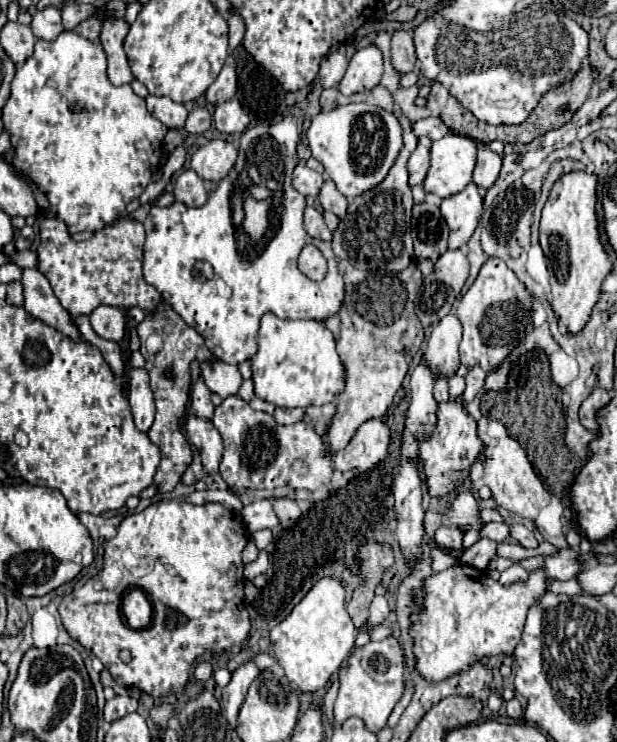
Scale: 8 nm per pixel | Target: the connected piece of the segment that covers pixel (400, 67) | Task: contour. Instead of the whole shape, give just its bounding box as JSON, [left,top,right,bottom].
[391,31,417,75]

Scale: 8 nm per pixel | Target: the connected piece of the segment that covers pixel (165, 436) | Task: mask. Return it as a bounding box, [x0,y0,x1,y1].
[137,301,211,493]

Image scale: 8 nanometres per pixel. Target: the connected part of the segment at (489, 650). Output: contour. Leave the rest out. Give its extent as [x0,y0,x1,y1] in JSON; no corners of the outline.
[409,549,585,683]

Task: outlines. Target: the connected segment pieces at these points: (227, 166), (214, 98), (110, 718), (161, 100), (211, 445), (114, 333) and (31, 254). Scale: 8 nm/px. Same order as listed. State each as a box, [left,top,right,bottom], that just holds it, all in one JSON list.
[[191,139,237,183],[205,63,237,105],[105,695,139,723],[147,97,187,129],[185,415,223,473],[91,305,126,341],[13,249,37,269]]

